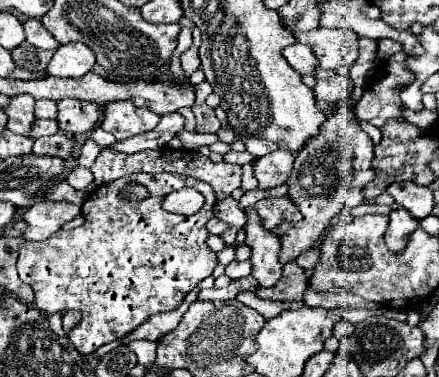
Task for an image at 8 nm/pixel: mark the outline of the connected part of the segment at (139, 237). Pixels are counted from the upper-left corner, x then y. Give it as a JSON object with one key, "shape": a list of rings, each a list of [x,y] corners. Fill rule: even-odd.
{"shape":[[[140,173],[116,179],[114,183],[98,187],[88,195],[86,203],[82,205],[84,223],[80,227],[72,231],[58,231],[56,235],[40,243],[24,241],[18,255],[18,275],[34,289],[34,303],[42,313],[52,315],[62,309],[78,309],[82,313],[82,321],[70,329],[68,339],[82,355],[94,353],[98,347],[134,331],[150,315],[176,309],[188,291],[192,291],[204,277],[212,275],[214,267],[218,265],[218,257],[206,245],[206,239],[210,235],[206,223],[214,217],[216,201],[218,199],[208,183],[186,175]],[[128,181],[142,183],[148,189],[150,197],[144,201],[122,201],[118,193]],[[182,187],[198,187],[198,191],[204,195],[206,203],[196,215],[172,215],[162,209],[162,199]]]}

